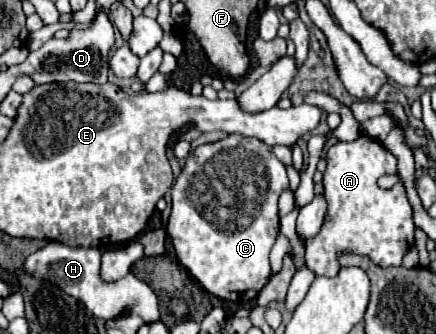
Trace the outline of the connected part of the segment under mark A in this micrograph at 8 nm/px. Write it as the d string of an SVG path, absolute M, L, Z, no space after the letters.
M360 132L352 142L336 142L326 150L328 168L324 172L324 198L328 210L322 230L306 242L306 268L316 276L334 278L340 272L340 254L368 256L376 266L400 266L404 254L414 246L412 206L402 182L390 190L380 190L376 180L382 174L398 174L398 160L376 138Z

